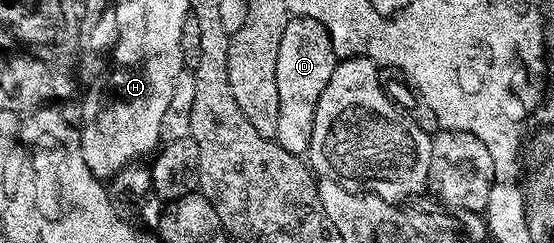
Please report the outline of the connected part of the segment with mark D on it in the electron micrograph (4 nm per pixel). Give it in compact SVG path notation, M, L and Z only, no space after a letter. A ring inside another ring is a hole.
M293 16L283 31L278 47L278 131L274 138L283 150L296 156L307 154L313 135L314 111L330 76L336 70L338 58L330 41L329 32L316 19Z

